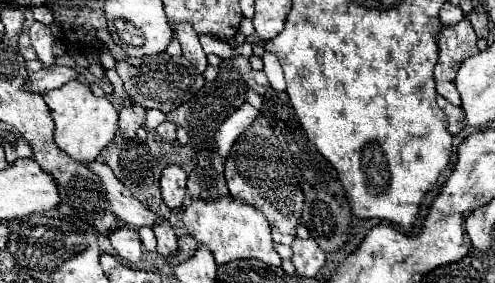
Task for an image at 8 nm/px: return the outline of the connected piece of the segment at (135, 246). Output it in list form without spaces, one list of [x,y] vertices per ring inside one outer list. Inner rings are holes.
[[[122,225],[122,227],[116,227],[110,231],[110,243],[112,247],[118,251],[118,255],[126,261],[132,261],[136,263],[142,255],[142,243],[140,243],[140,237],[138,237],[138,231],[134,227],[128,227],[128,225]]]

